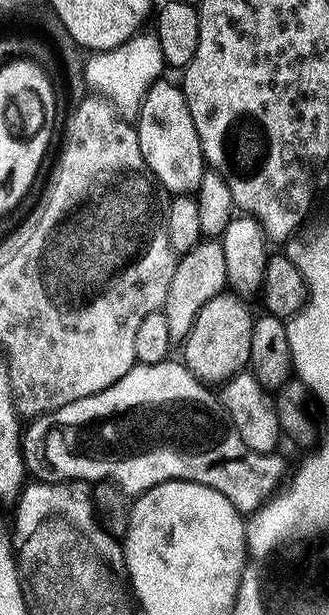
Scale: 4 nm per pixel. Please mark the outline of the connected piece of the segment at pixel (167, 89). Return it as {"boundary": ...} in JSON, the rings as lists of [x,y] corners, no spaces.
{"boundary":[[[160,79],[151,85],[151,91],[143,100],[137,114],[137,128],[139,130],[139,142],[141,143],[141,155],[147,164],[147,170],[160,186],[168,189],[171,195],[191,195],[196,192],[205,172],[203,148],[197,135],[197,127],[193,127],[193,115],[189,115],[187,100],[182,88],[168,79]]]}

